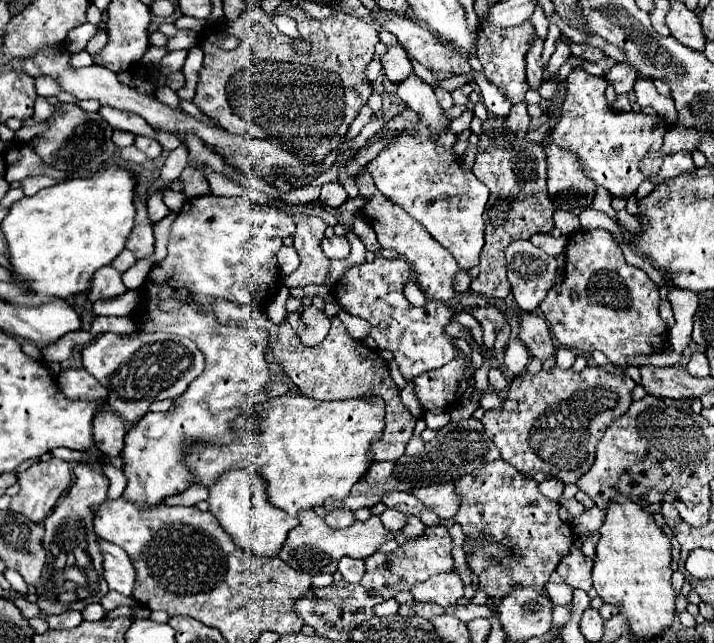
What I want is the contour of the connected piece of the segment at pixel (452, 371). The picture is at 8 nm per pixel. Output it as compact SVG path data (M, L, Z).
M461 354L455 362L449 362L447 366L439 370L431 370L429 374L415 378L413 392L421 408L423 410L449 410L457 402L455 390L459 386L459 380L465 374L471 376L473 370L471 370L471 364L467 364Z

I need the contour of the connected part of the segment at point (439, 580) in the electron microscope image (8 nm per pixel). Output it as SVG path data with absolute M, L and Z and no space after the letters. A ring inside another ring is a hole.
M455 570L433 576L431 580L413 586L413 598L415 600L435 602L443 608L453 606L461 596L463 596L463 582Z

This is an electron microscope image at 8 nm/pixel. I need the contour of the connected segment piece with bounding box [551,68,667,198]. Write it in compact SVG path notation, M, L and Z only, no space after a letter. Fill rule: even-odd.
M575 68L567 78L567 98L561 106L561 120L553 128L553 140L559 148L579 158L581 170L595 184L607 188L613 196L631 196L647 178L639 170L639 162L649 152L659 152L667 122L659 116L641 112L615 112L605 100L607 82Z

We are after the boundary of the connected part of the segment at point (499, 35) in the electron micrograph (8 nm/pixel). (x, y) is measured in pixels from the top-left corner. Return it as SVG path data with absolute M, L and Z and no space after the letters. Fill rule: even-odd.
M525 22L523 26L513 26L507 30L495 28L495 26L479 26L477 58L483 64L483 74L491 84L499 88L501 94L507 96L511 104L523 102L525 92L529 90L525 82L525 54L527 54L527 46L531 40L531 30L535 30L531 22Z

